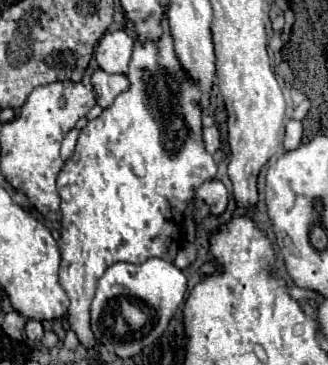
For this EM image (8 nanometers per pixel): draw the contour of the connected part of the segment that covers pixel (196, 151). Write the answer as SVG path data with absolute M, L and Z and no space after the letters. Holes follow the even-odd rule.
M126 19L124 31L132 37L134 41L134 51L132 59L128 65L128 81L130 87L120 93L110 107L106 107L94 121L88 121L88 125L80 131L78 143L74 149L74 155L62 165L58 177L56 177L56 187L60 195L60 211L62 211L62 227L68 231L68 243L60 245L62 253L62 263L60 263L60 285L66 291L70 299L68 307L68 317L70 317L70 327L76 331L80 343L84 347L94 347L96 339L92 337L90 331L90 303L94 297L96 281L102 277L104 269L108 265L114 265L116 261L126 261L126 263L140 263L146 261L148 257L160 257L164 261L174 261L176 251L178 251L178 237L182 231L182 219L184 211L188 207L188 201L194 199L194 191L204 183L216 177L216 163L212 155L204 149L202 145L202 105L200 105L200 89L198 83L184 71L180 65L176 53L174 53L174 43L168 31L166 19L162 19L162 35L156 41L142 41L138 33L134 31L134 23ZM156 81L160 85L158 91L156 87L148 87ZM184 97L198 97L198 103L186 103ZM152 105L160 105L160 109L176 105L176 113L184 119L188 125L188 137L184 145L180 145L174 151L168 151L162 141L162 117L154 115L150 111Z

